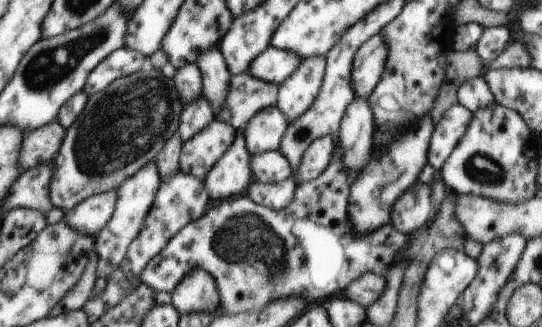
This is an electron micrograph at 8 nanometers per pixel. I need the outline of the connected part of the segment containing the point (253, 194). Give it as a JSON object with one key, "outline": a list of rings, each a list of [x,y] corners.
{"outline":[[[292,177],[280,183],[262,183],[253,180],[245,194],[257,204],[273,210],[283,210],[293,202],[296,187],[297,184]]]}

